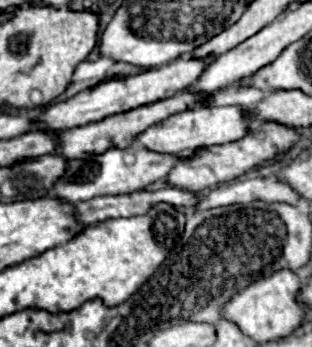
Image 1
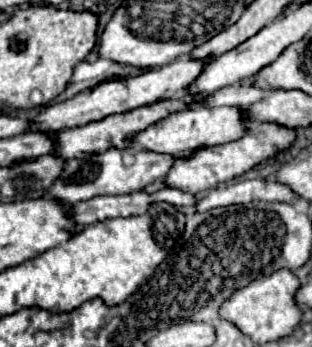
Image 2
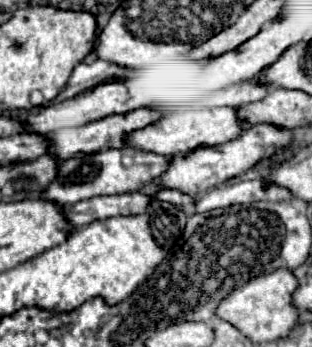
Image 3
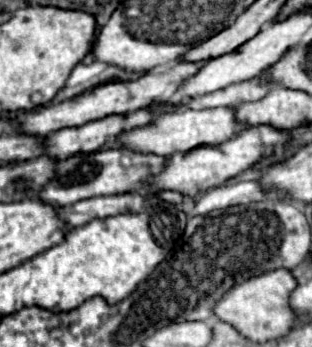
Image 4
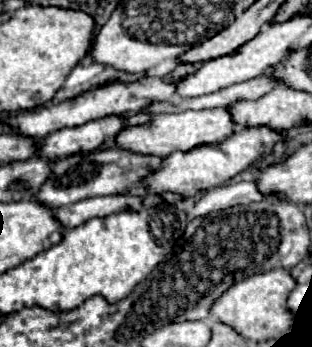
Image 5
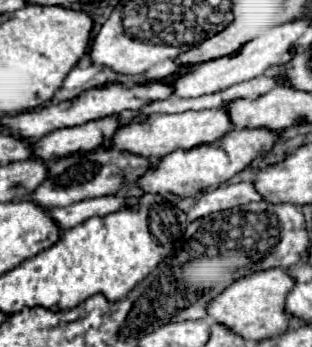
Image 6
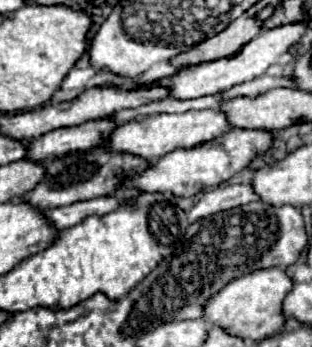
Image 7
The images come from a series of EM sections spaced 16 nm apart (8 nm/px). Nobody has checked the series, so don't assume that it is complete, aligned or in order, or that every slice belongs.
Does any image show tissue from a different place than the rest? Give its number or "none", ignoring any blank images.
none

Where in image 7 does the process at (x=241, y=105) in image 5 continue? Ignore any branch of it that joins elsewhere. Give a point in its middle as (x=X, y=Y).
(x=280, y=108)

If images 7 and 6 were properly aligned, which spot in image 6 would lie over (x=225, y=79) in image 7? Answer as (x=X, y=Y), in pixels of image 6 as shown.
(x=225, y=79)

